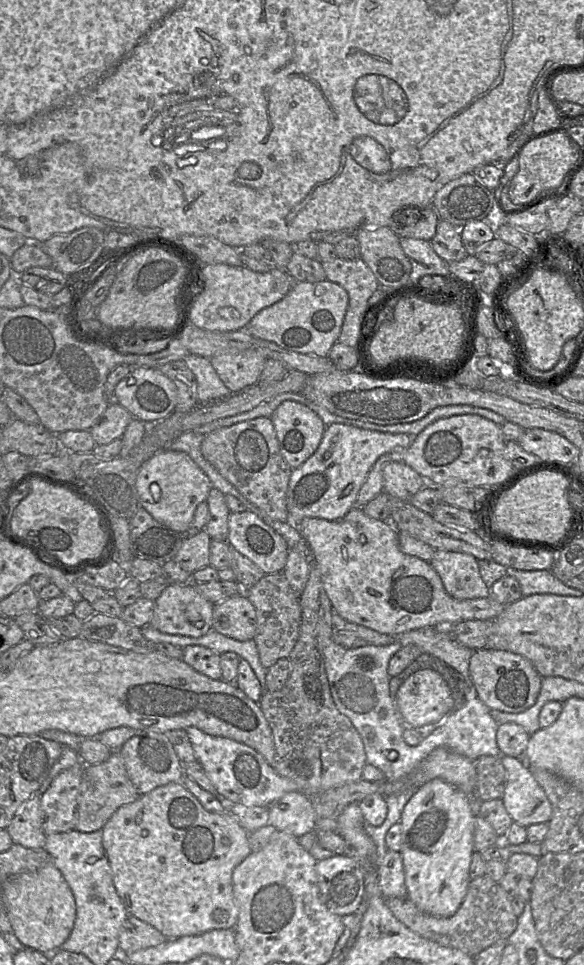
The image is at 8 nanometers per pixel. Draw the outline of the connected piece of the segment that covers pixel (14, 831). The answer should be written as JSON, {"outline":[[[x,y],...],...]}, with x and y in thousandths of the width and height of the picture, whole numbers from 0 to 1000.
{"outline":[[[58,822],[34,837],[12,857],[22,874],[51,880],[75,879],[79,865],[72,859],[68,830],[74,822]]]}

